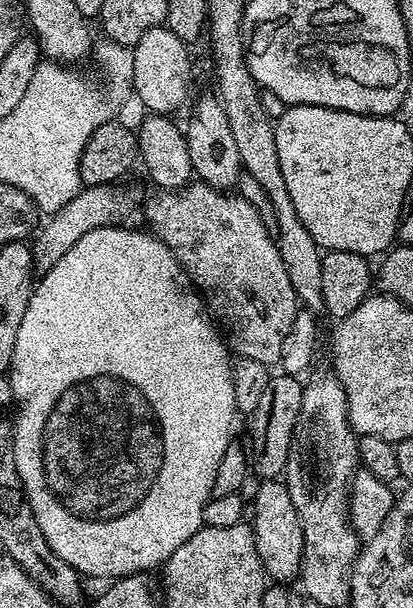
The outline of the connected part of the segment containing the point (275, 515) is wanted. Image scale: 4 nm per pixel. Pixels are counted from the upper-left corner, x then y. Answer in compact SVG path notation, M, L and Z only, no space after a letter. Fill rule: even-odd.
M263 480L258 485L253 497L255 511L249 523L251 529L255 531L257 556L263 565L264 575L272 583L294 583L299 577L303 555L303 533L301 520L297 516L297 508L293 508L293 500L287 491L286 481Z

